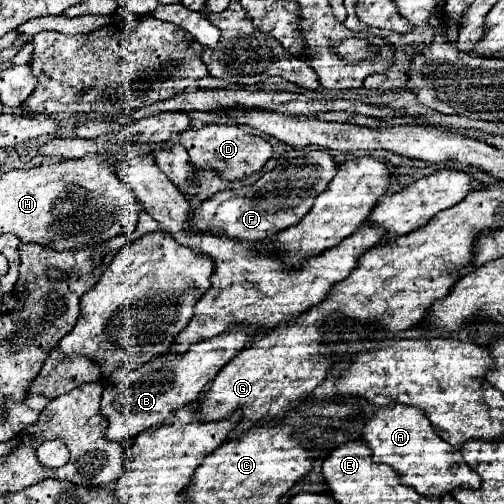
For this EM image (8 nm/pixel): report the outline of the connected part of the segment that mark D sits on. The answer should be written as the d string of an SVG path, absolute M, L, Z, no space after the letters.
M204 125L200 129L186 129L178 141L186 147L190 163L200 169L214 169L228 181L244 179L262 169L262 165L274 157L270 143L254 133L246 133L236 125Z

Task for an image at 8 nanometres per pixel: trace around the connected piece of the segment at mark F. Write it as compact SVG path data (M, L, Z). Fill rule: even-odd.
M312 149L308 151L304 157L298 159L290 159L278 167L274 167L272 171L264 173L256 183L246 185L242 189L228 189L228 191L220 191L216 195L212 195L210 199L202 201L202 205L194 211L194 215L188 219L188 227L196 229L196 233L216 233L216 237L232 237L232 239L240 239L240 241L264 241L270 239L272 235L284 231L290 225L296 225L314 205L314 197L318 197L326 185L332 181L332 177L336 175L336 163L330 157L330 153L326 149Z

